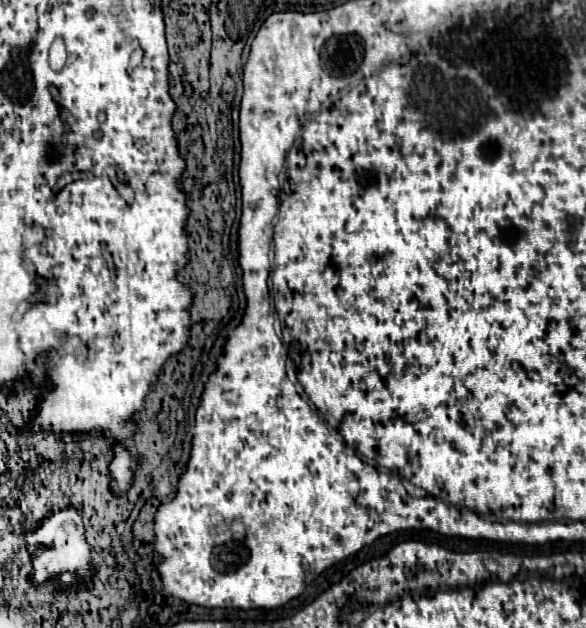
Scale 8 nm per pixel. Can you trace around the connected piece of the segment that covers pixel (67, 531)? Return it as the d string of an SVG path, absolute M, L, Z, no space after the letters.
M70 503L64 509L58 509L52 515L44 517L34 531L26 531L24 539L26 539L28 553L32 557L32 567L34 567L30 575L32 585L52 583L54 593L60 593L72 587L80 587L82 583L84 585L92 583L94 579L94 567L90 565L92 547L88 545L86 535L84 535L82 513L74 509Z

